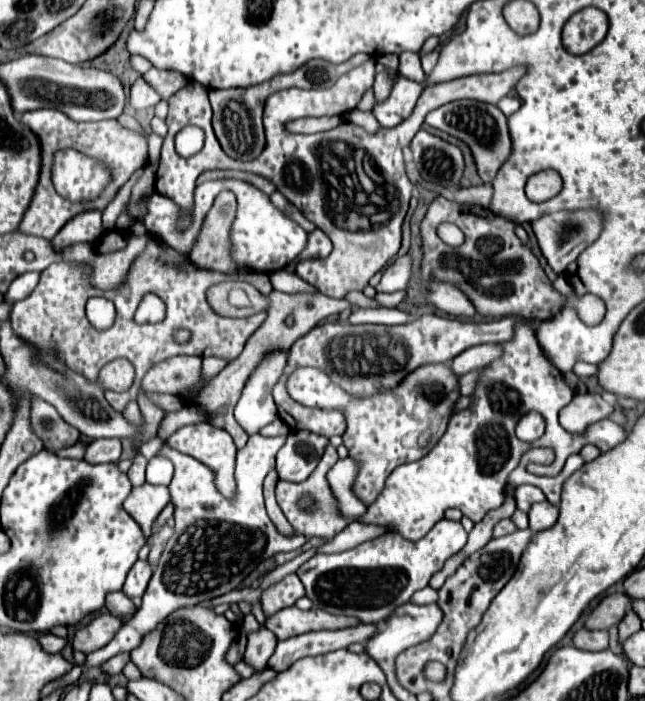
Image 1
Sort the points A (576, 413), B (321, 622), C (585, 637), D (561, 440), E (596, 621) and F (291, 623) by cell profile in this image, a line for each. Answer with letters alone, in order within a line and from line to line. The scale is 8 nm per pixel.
A
B F
C
D
E

